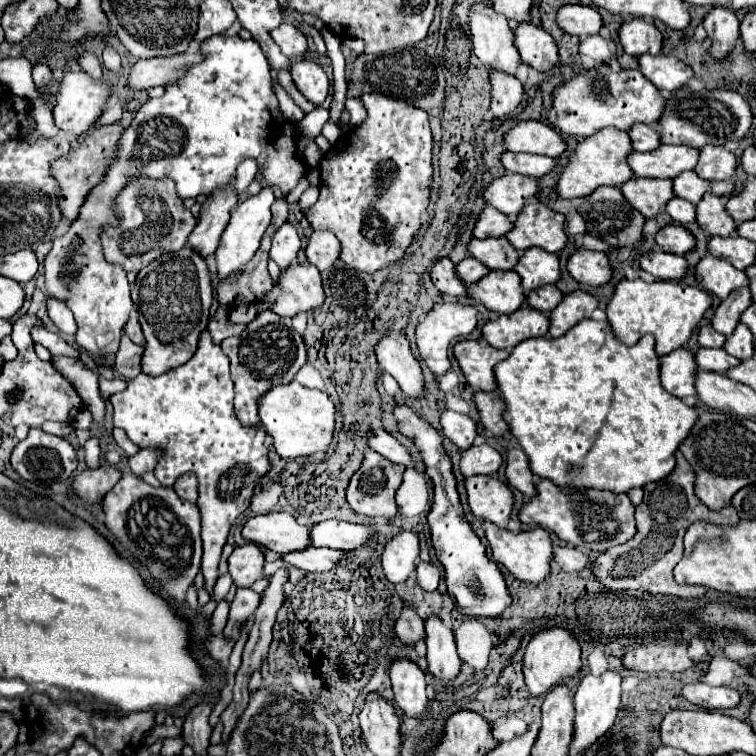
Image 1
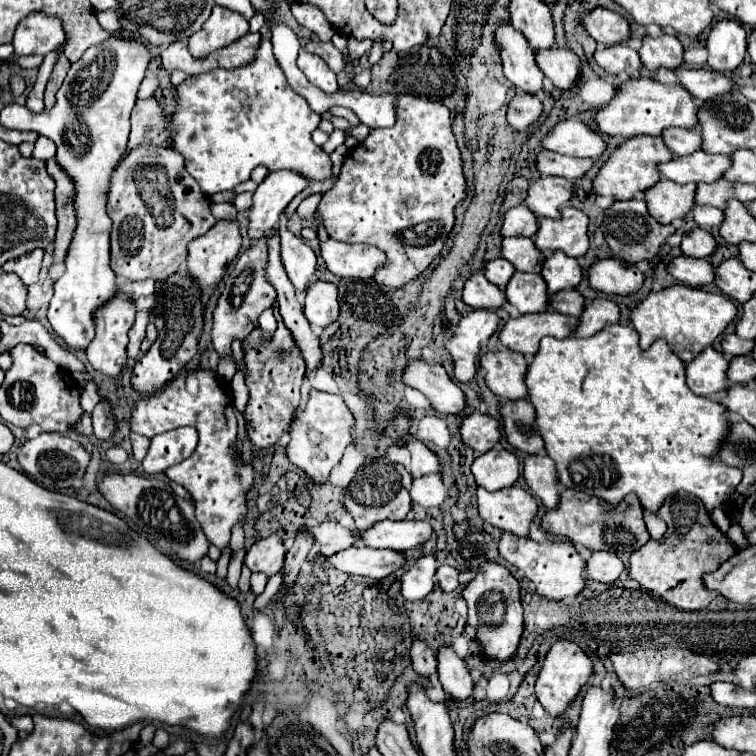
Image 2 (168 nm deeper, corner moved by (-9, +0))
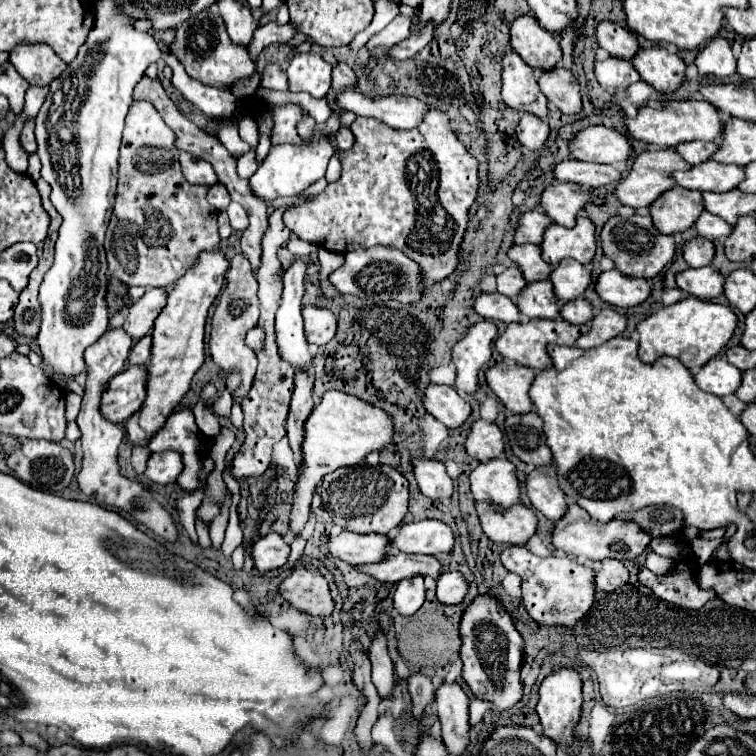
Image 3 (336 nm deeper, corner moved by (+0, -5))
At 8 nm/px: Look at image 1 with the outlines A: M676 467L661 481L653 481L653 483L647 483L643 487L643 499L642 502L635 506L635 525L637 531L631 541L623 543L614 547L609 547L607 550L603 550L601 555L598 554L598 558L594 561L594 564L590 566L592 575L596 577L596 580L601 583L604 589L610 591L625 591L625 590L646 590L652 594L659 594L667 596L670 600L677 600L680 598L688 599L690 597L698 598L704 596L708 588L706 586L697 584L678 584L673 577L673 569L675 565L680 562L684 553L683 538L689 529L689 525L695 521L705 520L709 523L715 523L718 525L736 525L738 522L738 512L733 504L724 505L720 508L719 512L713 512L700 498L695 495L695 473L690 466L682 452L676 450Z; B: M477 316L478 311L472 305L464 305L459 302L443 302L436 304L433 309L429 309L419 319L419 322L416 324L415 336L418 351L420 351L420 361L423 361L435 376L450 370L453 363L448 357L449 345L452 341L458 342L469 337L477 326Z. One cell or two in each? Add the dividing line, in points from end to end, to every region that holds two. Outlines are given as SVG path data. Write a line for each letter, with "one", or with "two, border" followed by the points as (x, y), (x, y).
A: one
B: one

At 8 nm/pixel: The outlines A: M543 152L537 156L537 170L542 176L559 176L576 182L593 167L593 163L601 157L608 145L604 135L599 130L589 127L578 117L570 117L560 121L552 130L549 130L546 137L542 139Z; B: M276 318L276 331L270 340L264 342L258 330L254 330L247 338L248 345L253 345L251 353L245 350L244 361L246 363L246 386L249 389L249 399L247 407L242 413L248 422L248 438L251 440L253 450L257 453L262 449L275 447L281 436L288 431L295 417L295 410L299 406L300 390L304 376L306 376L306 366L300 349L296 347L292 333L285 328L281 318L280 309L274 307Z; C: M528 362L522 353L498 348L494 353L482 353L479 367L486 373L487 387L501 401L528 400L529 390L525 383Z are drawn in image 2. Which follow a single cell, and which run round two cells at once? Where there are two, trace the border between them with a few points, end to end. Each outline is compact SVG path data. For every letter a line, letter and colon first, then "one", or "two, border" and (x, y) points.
A: two, border (544, 150), (555, 150), (561, 154), (590, 157), (594, 160)
B: one
C: one

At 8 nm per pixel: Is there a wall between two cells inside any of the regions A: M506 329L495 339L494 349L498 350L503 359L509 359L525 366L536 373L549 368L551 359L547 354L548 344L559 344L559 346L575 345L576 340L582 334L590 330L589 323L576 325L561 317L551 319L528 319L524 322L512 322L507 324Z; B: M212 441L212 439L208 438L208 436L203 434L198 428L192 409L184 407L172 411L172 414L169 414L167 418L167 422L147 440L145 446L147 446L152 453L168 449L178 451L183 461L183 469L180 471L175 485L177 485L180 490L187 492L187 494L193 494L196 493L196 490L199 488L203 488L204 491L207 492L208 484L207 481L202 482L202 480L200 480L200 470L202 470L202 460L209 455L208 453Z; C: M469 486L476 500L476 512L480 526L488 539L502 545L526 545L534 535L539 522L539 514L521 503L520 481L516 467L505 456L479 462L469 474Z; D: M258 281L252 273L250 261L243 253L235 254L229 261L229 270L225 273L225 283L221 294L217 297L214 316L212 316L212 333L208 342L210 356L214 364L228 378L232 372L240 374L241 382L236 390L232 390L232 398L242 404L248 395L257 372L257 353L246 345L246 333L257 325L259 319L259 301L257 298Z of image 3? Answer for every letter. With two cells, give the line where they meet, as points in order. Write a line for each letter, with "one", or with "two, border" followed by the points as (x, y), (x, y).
A: one
B: one
C: two, border (476, 501), (487, 501), (502, 508), (516, 502), (520, 503)
D: one

